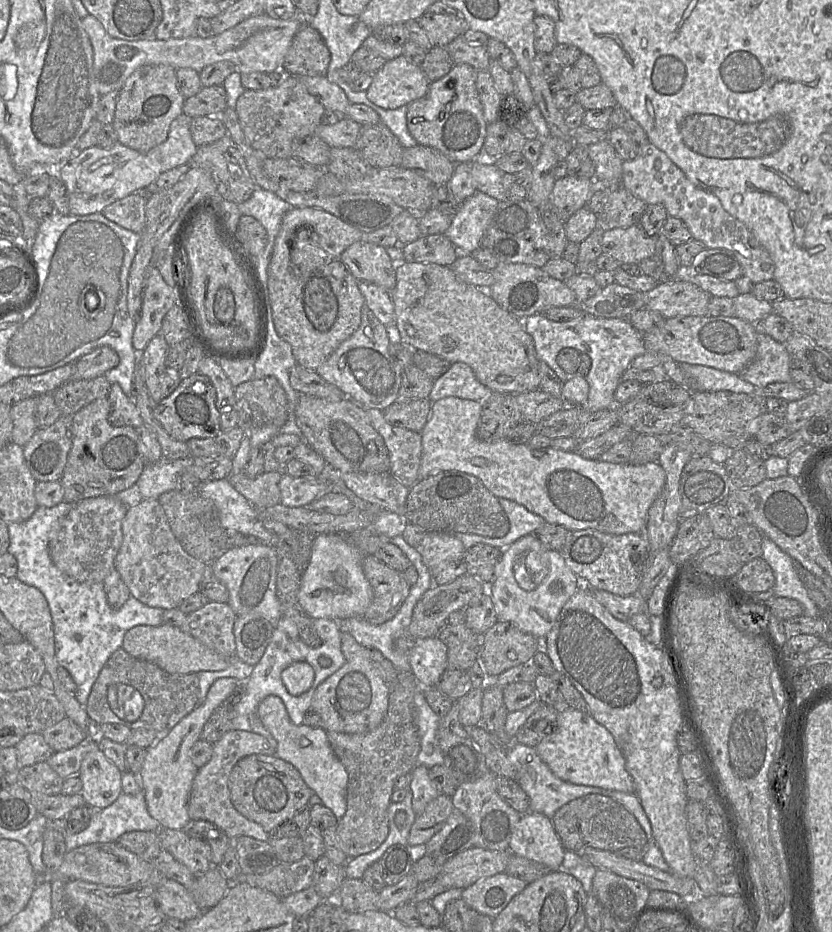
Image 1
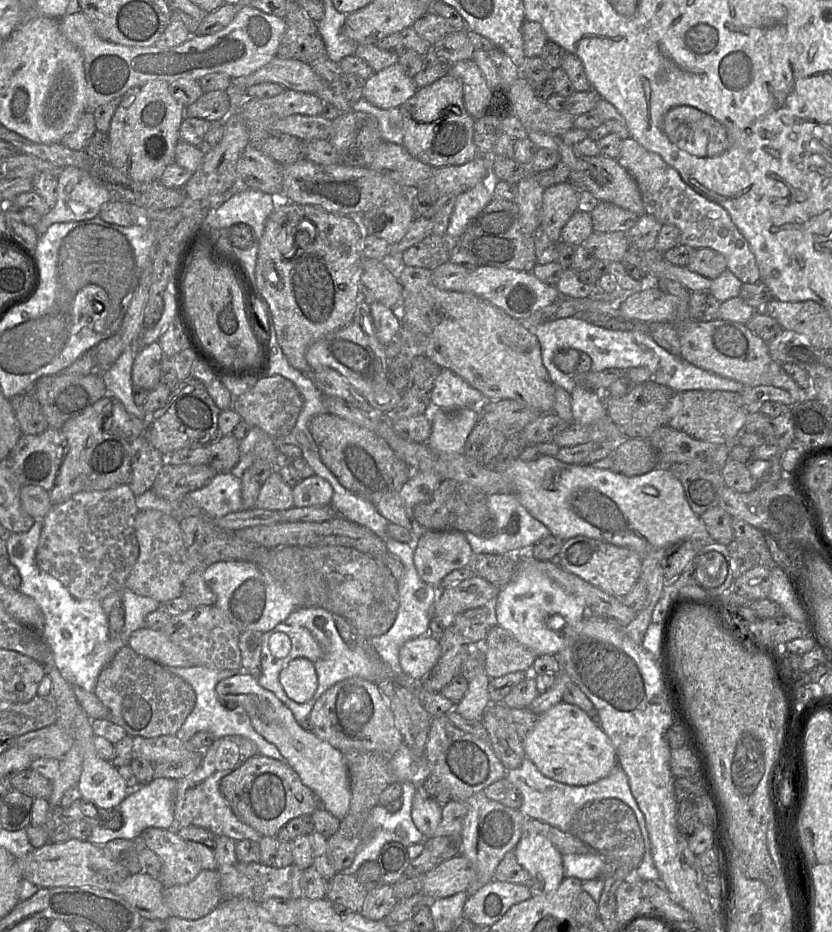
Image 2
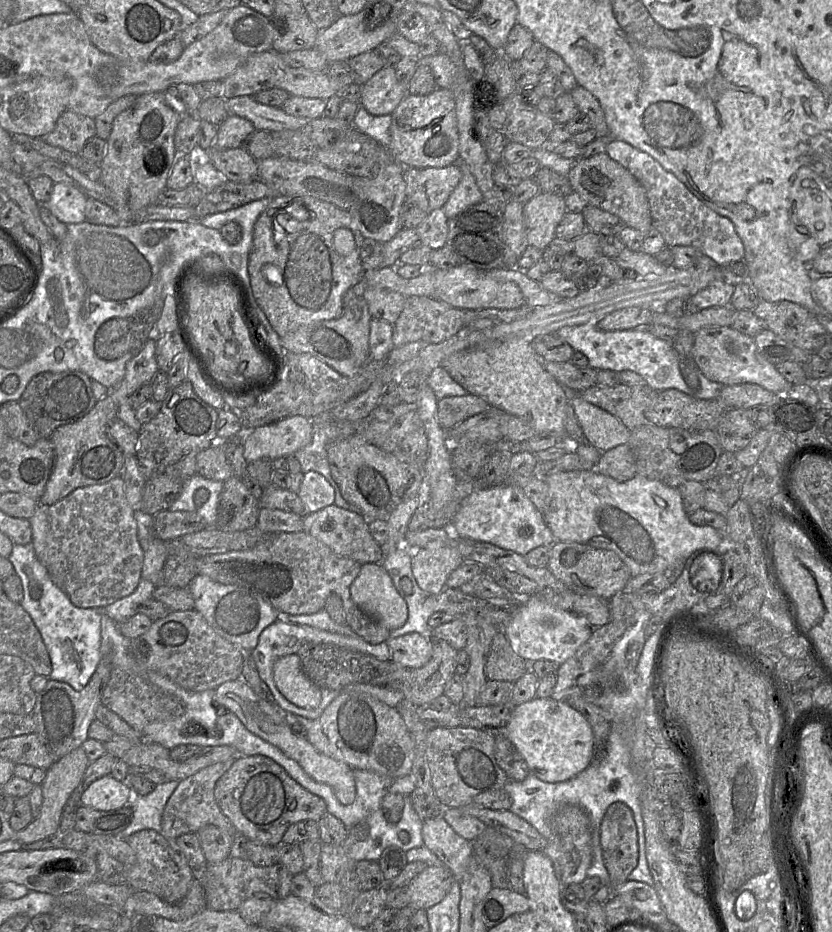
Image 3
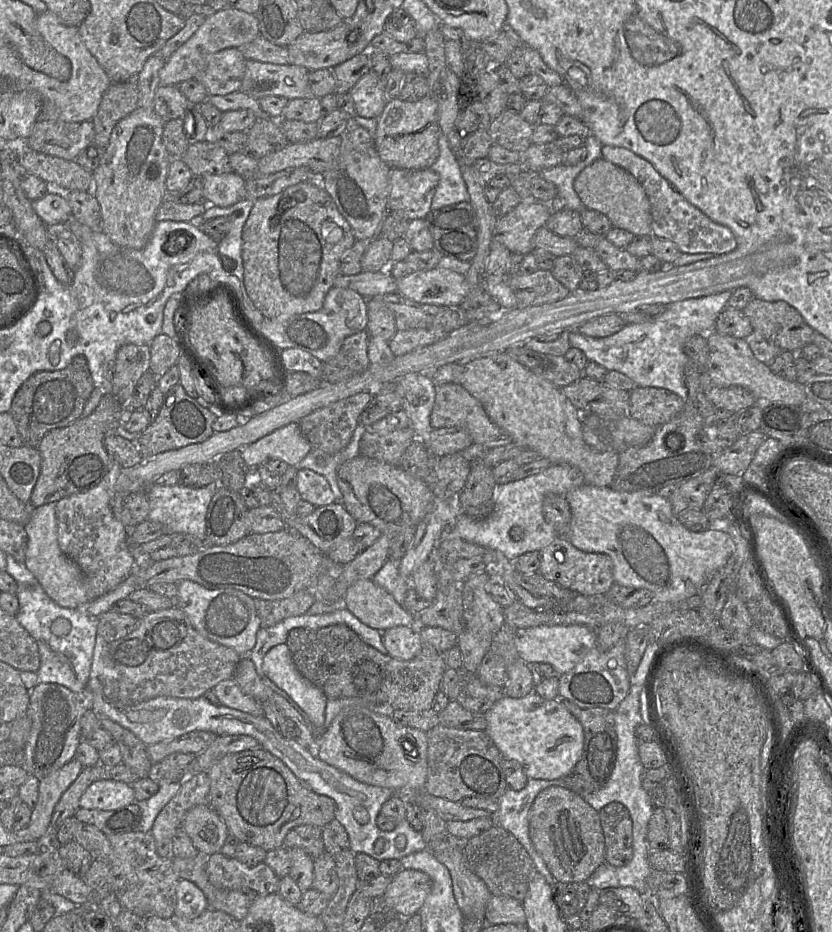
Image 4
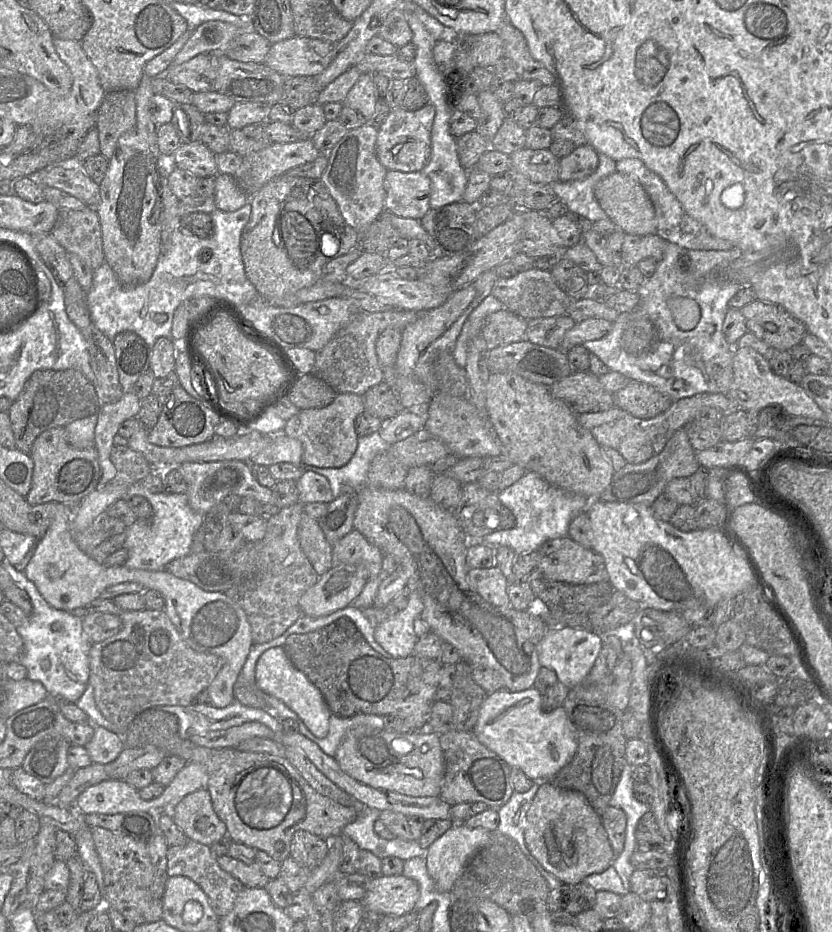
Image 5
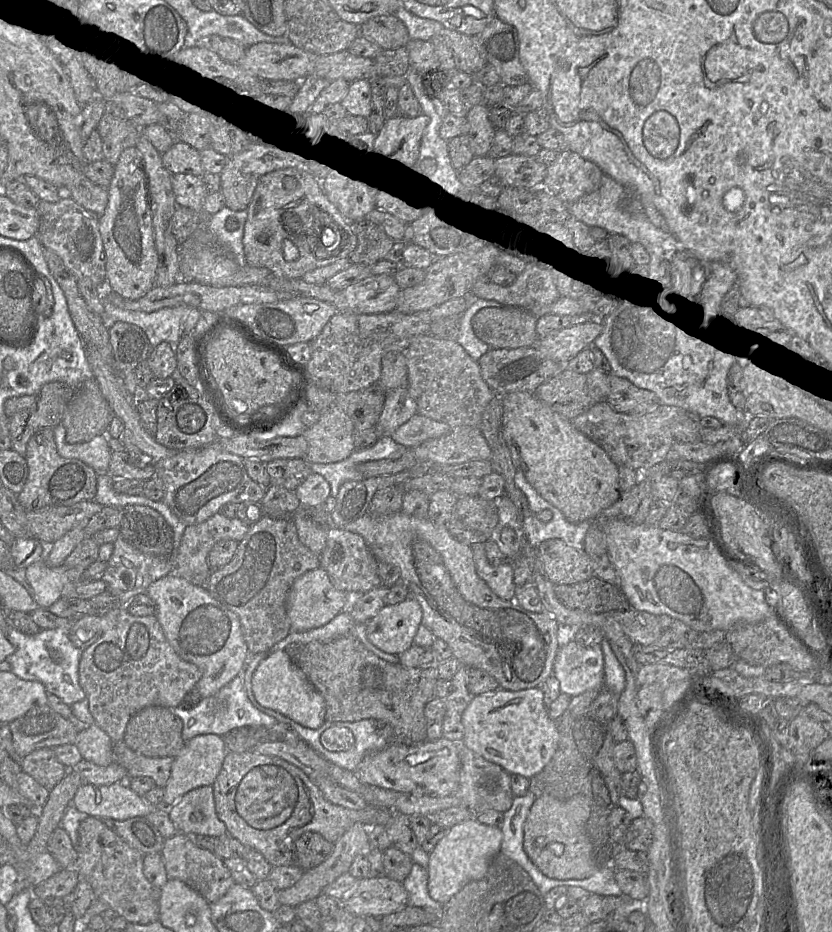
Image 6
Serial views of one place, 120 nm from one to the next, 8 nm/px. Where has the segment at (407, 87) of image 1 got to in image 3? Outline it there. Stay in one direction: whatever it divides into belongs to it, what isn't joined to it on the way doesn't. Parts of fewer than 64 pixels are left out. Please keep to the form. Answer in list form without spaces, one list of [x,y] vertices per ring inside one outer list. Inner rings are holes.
[[[385,66],[361,85],[360,106],[374,116],[391,115],[407,94],[407,85],[402,85],[398,81],[394,67]]]

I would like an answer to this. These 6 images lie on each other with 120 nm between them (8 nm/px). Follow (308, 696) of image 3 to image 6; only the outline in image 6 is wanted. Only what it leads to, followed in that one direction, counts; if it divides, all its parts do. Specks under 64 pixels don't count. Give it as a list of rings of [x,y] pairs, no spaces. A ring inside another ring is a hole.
[[[282,650],[274,652],[260,662],[252,677],[252,690],[260,704],[281,712],[304,727],[318,729],[326,721],[322,695]]]

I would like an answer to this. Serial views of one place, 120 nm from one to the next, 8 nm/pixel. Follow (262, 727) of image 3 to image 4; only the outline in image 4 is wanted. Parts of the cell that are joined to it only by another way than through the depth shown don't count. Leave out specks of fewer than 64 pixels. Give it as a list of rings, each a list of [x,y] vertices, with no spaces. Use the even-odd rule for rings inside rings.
[[[234,678],[219,682],[213,692],[221,705],[253,716],[263,716],[262,705],[254,698],[244,694]]]

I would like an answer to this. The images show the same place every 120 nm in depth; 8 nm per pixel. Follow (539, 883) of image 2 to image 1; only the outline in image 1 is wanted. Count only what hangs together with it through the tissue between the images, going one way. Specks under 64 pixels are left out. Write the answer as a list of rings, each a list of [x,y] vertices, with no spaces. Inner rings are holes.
[[[529,811],[522,814],[515,826],[509,851],[556,871],[561,869],[566,850],[555,831],[552,819]]]

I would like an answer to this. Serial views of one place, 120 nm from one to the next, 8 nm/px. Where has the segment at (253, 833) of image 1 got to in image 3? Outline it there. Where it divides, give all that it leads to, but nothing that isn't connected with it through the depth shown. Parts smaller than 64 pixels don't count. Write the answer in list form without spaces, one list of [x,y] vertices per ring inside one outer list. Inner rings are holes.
[[[234,759],[207,766],[195,774],[180,780],[178,786],[169,797],[162,814],[160,833],[167,840],[173,841],[184,833],[196,833],[206,825],[214,825],[230,836],[238,834],[231,821],[222,813],[215,796],[214,788],[217,780],[231,767]]]

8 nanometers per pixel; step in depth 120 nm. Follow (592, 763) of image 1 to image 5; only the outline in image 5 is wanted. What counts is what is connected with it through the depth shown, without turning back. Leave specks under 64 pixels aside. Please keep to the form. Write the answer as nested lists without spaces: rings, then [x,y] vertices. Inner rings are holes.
[[[533,687],[521,692],[501,689],[489,693],[480,707],[473,732],[480,743],[496,753],[511,768],[519,768],[532,781],[549,780],[571,761],[577,750],[577,742],[564,708],[558,707],[551,711],[543,710],[542,695]]]

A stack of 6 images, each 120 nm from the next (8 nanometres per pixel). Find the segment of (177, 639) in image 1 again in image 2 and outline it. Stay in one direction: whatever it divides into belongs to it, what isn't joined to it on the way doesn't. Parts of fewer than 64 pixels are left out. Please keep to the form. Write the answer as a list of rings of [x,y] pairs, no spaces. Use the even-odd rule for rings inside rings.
[[[142,627],[135,630],[127,646],[164,667],[189,668],[195,666],[188,656],[177,647],[161,630]]]

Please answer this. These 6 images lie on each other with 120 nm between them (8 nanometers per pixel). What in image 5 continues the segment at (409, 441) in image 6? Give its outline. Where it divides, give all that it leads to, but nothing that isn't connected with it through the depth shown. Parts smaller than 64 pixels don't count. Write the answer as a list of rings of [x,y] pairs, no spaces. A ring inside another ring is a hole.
[[[401,410],[389,420],[384,420],[380,436],[390,445],[400,442],[425,428],[425,419],[410,411]]]

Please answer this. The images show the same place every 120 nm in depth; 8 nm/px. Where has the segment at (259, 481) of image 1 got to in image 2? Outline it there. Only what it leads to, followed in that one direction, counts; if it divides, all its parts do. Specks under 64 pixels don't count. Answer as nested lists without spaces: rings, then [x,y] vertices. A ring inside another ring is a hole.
[[[277,469],[261,485],[255,507],[274,511],[294,507],[292,488],[283,481]]]

